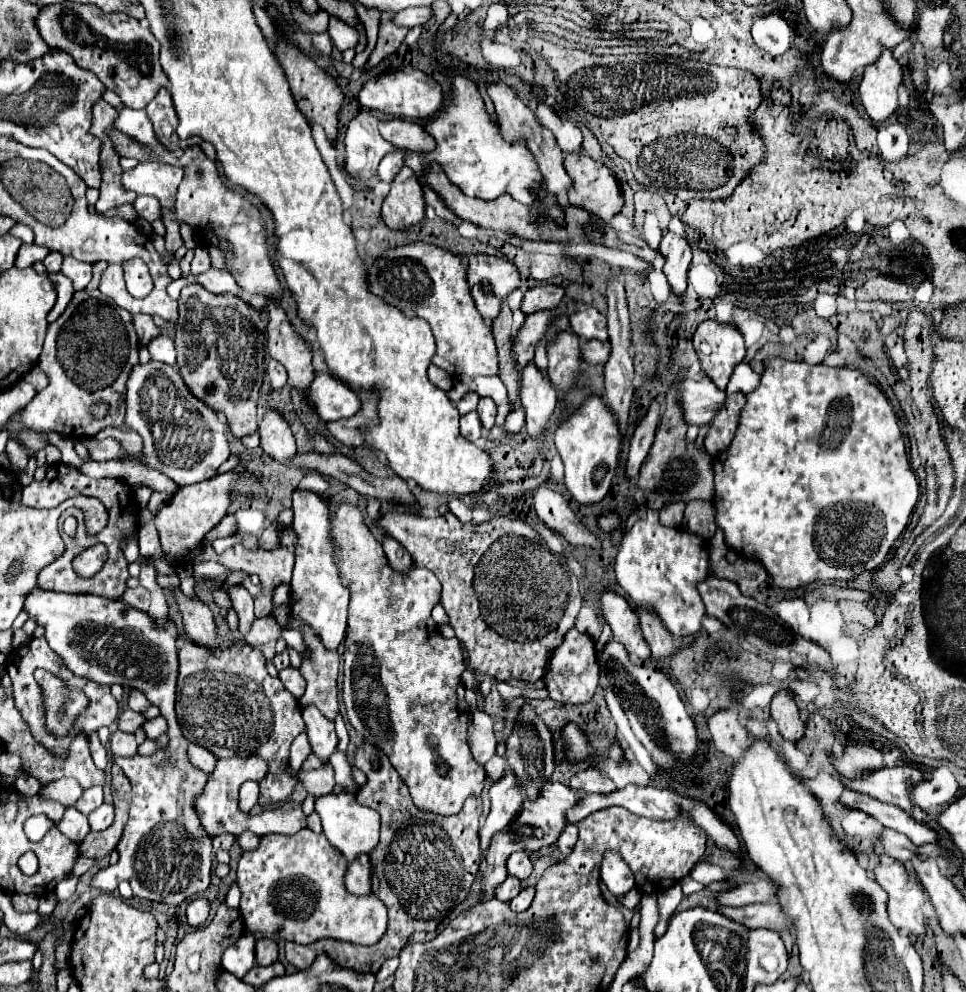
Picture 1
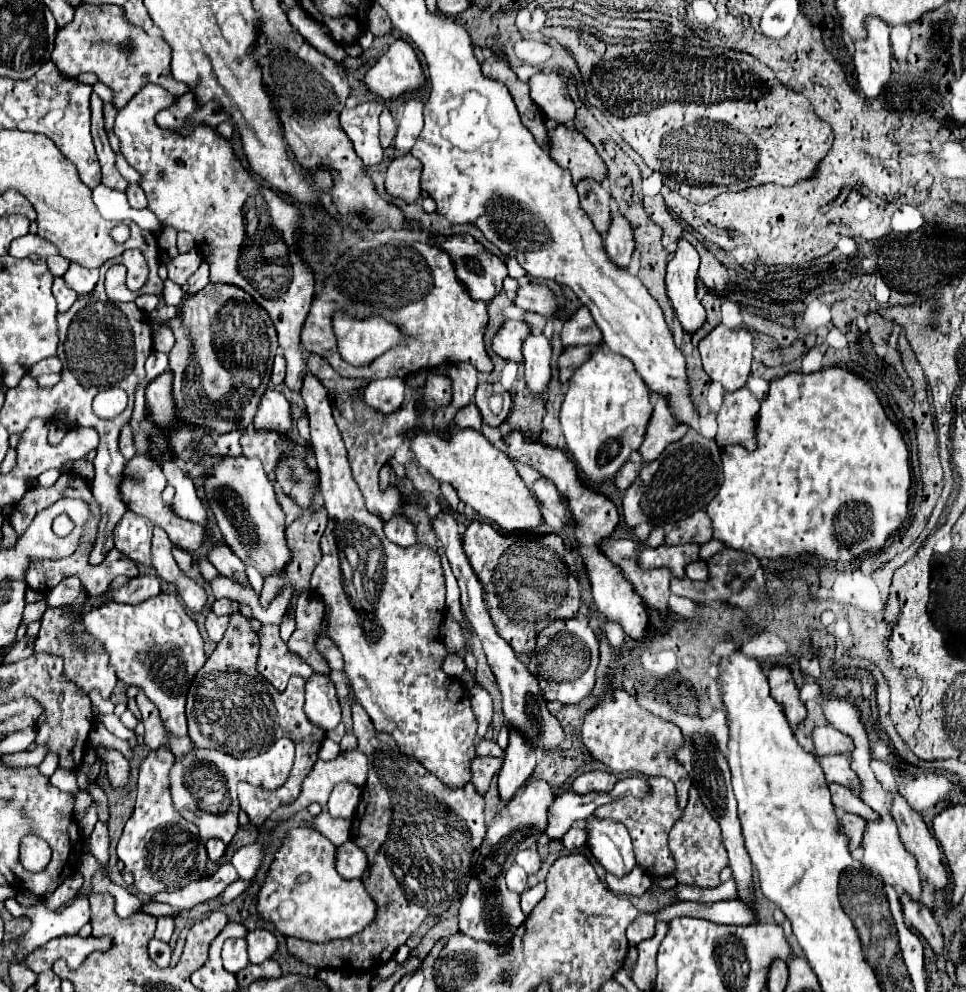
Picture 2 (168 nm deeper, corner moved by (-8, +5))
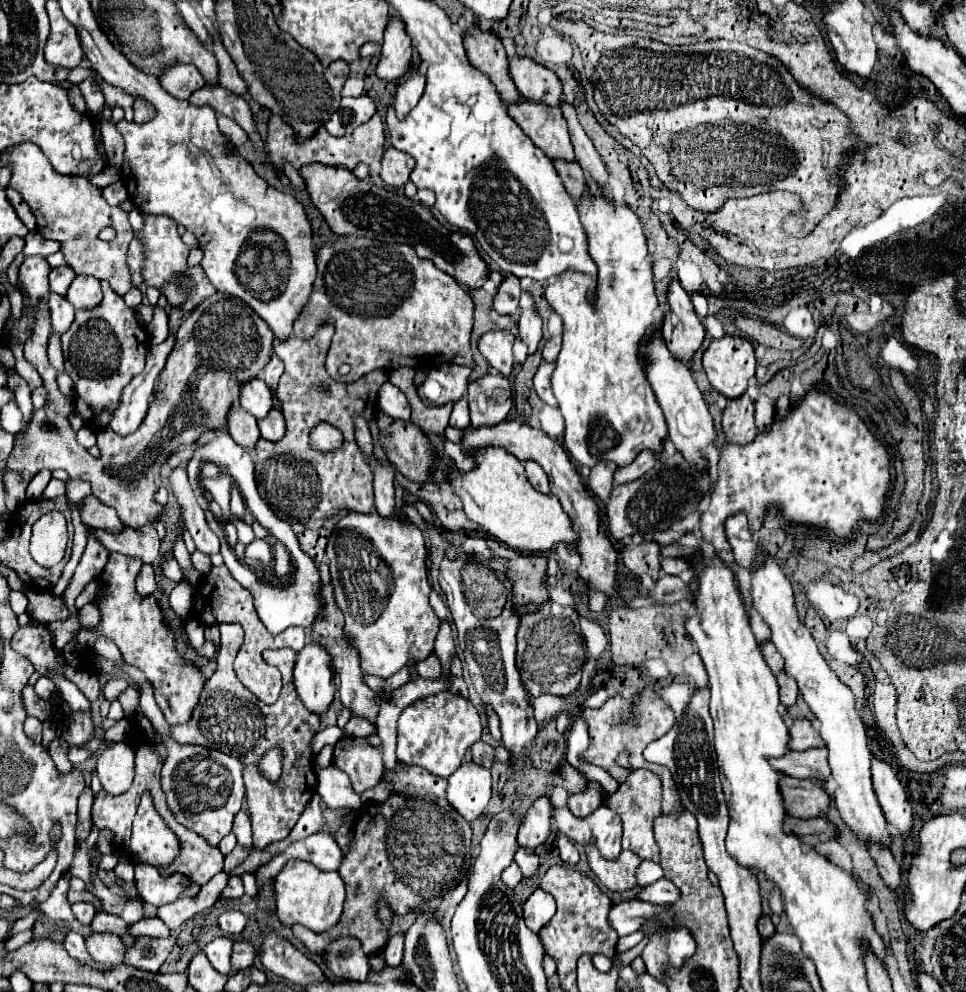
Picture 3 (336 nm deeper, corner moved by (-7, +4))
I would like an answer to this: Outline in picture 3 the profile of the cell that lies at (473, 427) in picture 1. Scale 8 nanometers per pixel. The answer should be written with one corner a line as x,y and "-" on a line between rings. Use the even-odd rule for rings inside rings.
461,397
457,403
453,403
449,425
455,427
455,429
465,429
469,425
469,409
467,409
467,399
465,397

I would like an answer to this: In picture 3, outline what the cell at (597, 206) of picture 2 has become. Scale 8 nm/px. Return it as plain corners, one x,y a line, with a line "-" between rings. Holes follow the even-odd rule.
553,161
557,175
561,177
565,189
571,193
571,197
575,197
577,201
577,191
581,191
581,187
585,187
585,173
581,169
579,163
569,163
569,161

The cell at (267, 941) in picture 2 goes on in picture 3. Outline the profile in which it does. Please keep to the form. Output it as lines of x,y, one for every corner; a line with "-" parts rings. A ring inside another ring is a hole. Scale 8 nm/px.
235,941
233,953
231,953
231,971
237,973
241,969
247,969
255,957
257,957
257,951
253,945
243,943
243,941

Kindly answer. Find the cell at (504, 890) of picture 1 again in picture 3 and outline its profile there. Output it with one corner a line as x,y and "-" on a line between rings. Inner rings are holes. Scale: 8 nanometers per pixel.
515,861
501,873
501,881
503,881
507,887
511,887
511,889
513,889
521,879
523,879
523,875
521,875
521,869
517,867

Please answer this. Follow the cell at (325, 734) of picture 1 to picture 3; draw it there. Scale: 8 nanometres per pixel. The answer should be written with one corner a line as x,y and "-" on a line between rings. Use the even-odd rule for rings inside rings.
307,643
295,659
295,687
305,707
313,713
325,713
335,695
335,667
331,655
317,643

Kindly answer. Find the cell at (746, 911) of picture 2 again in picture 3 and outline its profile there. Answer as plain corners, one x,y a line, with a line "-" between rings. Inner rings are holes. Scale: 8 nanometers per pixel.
631,899
631,901
621,901
621,903
615,903
609,911
609,925
617,931
617,935
629,935
629,933
635,933
641,929
641,925
657,915
657,913
665,913
667,907
663,905
651,905
651,903
643,903
643,901
637,901
637,899

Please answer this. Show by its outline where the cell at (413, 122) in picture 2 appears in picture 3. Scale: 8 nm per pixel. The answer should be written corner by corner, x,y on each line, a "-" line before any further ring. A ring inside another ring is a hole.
419,69
409,73
405,81
397,87
397,95
393,101
397,115
407,115
419,103
423,89
425,89
425,75

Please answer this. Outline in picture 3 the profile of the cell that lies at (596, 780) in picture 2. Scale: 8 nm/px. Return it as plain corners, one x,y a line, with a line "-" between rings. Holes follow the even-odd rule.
591,781
585,789
585,793
579,795
569,795
569,809
575,817
587,817
589,813
593,813
597,807
601,807
603,803
603,795
601,795
601,785

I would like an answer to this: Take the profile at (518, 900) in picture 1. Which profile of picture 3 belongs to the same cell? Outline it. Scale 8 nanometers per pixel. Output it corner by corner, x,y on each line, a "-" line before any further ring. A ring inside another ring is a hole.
537,889
525,903
525,923
533,933
539,933
555,915
555,901
545,891

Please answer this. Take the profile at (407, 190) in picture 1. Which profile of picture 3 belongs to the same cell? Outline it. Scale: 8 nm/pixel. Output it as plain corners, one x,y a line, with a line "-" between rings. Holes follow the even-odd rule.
389,147
383,153
379,175
389,187
399,189
409,181
409,173
413,171
413,167
415,167
415,159
411,155
403,153
395,147

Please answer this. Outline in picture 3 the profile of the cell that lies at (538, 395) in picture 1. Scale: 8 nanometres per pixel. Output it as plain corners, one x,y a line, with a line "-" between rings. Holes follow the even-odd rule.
523,309
519,313
519,337
527,343
529,355
533,355
541,341
541,317
535,309

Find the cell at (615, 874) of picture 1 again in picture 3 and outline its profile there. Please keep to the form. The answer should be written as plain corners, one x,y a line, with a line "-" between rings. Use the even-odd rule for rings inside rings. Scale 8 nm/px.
553,805
553,819
557,829
575,843
593,843
603,859
617,859
621,853
621,819
609,807
599,807
585,819
573,817
567,805

